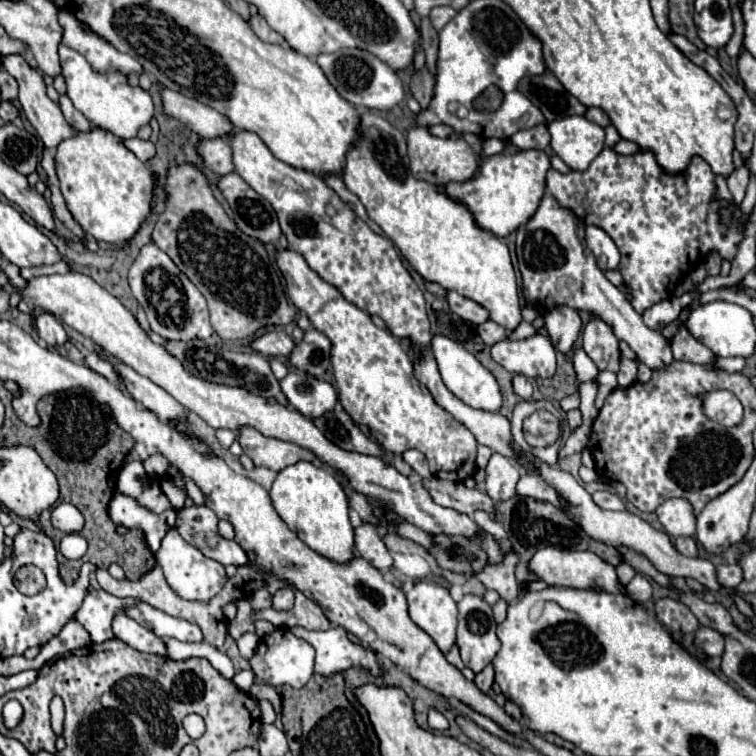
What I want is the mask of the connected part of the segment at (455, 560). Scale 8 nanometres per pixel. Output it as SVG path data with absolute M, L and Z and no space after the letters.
M480 531L472 537L464 535L430 535L432 545L428 553L436 559L442 569L462 573L462 575L478 575L488 567L488 553L482 549Z

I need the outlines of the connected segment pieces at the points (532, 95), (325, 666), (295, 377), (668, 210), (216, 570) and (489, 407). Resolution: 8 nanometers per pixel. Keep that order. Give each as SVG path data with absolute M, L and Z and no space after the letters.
M550 71L524 77L518 83L518 89L542 111L548 123L568 115L584 115L586 111L586 107L574 95L570 95Z
M302 627L290 629L296 637L308 641L316 649L314 671L320 675L332 675L350 669L352 665L366 667L372 675L380 673L378 657L362 645L354 645L346 639L346 629L332 627L328 631L308 631Z
M290 371L280 379L280 389L288 403L308 419L316 419L326 411L332 411L338 397L330 383L298 371Z
M604 147L594 163L582 173L570 171L568 175L562 175L556 169L548 169L546 187L562 207L572 209L580 219L586 219L586 225L598 225L612 237L622 253L618 271L622 273L626 285L632 289L632 307L638 313L644 313L654 303L672 297L676 285L690 273L696 263L704 261L712 249L716 249L724 259L734 259L736 247L742 239L742 231L736 225L740 211L736 211L730 227L720 225L716 211L726 203L712 201L716 193L714 175L710 165L700 157L692 159L684 175L668 175L658 167L652 153L638 151L634 155L616 155L610 147Z
M170 529L166 533L166 537L162 539L162 547L156 555L156 561L160 561L160 567L164 569L166 581L168 585L182 597L182 599L198 599L198 601L206 601L210 597L214 597L226 583L226 573L224 567L208 557L204 557L194 545L186 543L180 533L176 529Z
M434 335L434 339L432 339L432 353L434 353L434 359L438 363L438 369L440 369L444 385L460 401L464 401L466 405L470 405L474 409L492 411L492 413L500 411L500 407L502 407L502 391L500 391L494 375L472 353L468 353L462 345L458 345L456 341L452 341L448 337L442 337L442 335Z

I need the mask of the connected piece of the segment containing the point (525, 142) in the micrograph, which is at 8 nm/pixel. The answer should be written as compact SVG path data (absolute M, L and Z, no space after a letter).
M536 125L532 129L524 129L520 133L514 133L510 137L512 145L516 145L518 149L546 149L550 145L550 133L548 133L548 125Z

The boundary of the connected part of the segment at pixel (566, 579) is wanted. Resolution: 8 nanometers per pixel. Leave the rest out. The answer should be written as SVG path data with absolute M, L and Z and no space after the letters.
M544 547L534 553L530 561L530 569L548 585L556 587L576 587L576 589L586 589L592 585L600 585L608 593L622 593L624 587L616 579L616 571L610 563L604 563L598 555L588 553L588 551L562 551L556 547Z

